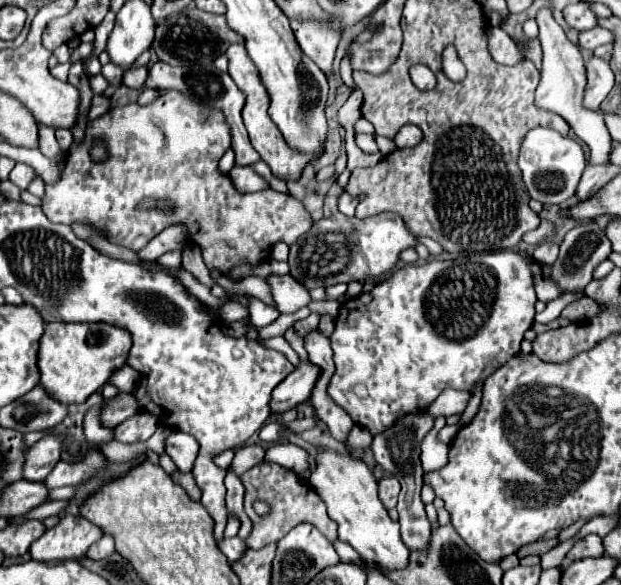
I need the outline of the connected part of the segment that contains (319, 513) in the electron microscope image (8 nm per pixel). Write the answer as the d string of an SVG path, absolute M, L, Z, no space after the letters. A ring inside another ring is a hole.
M262 462L262 464L256 464L254 468L250 468L248 472L244 472L240 478L242 478L242 484L246 488L244 510L250 516L250 520L254 522L254 530L252 530L250 538L246 540L246 546L248 548L258 550L258 548L264 548L270 542L278 542L282 536L286 536L294 526L298 526L302 522L314 524L326 538L330 538L330 542L334 542L338 538L336 524L326 514L326 506L322 504L320 496L316 492L312 492L312 488L304 480L300 480L292 470L286 470L286 468L278 466L278 464ZM256 500L264 500L264 502L268 502L272 506L272 510L270 510L268 516L260 518L254 512L252 504Z

